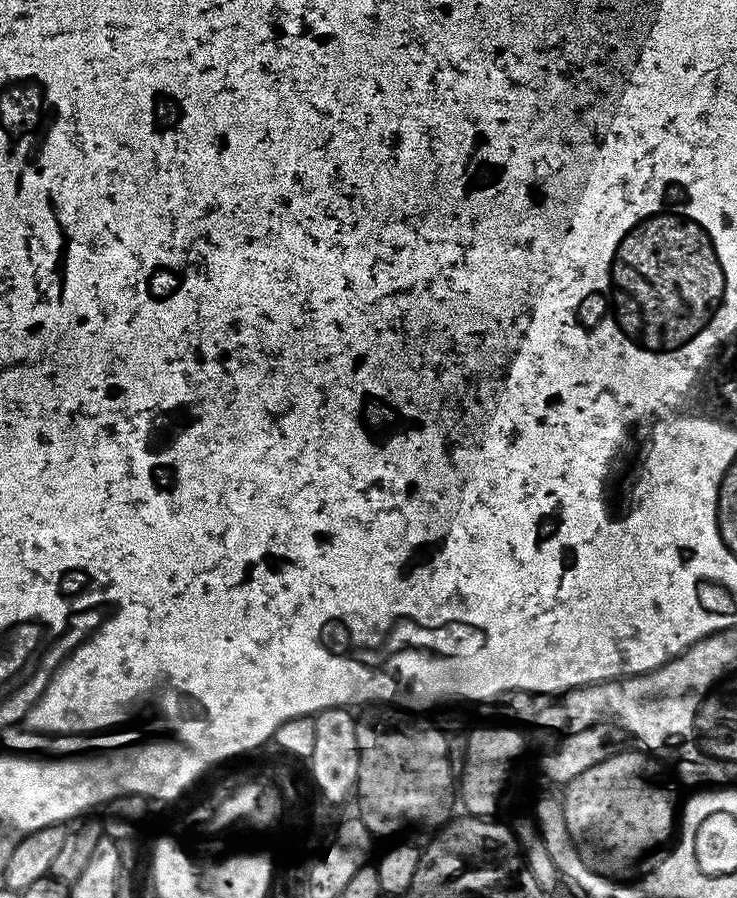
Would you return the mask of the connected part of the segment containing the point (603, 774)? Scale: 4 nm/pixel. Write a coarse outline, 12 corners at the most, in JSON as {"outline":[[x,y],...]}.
{"outline":[[626,750],[566,784],[583,855],[609,877],[674,836],[672,800]]}

